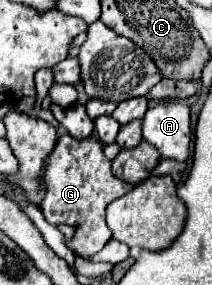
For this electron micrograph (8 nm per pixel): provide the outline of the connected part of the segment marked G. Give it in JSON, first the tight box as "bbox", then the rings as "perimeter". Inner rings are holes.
{"bbox":[40,131,132,259],"perimeter":[[[66,131],[60,133],[60,139],[56,147],[52,149],[48,161],[46,161],[46,197],[40,205],[44,219],[50,225],[70,225],[74,227],[74,237],[66,239],[66,245],[80,255],[82,259],[90,259],[94,253],[98,253],[110,239],[112,231],[108,229],[104,221],[104,213],[108,203],[114,199],[126,195],[132,185],[128,185],[122,179],[116,179],[110,171],[110,161],[102,153],[102,143],[96,137],[86,139],[74,139]]]}

